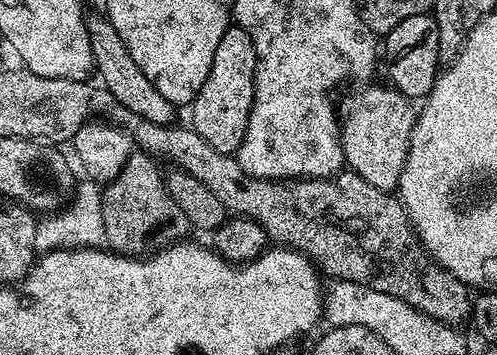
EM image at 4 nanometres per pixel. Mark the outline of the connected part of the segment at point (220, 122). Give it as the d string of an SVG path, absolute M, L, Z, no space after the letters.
M230 26L223 34L219 47L215 49L215 58L211 58L211 74L207 74L207 82L203 82L199 94L191 105L191 111L193 111L191 126L199 134L199 138L204 138L209 145L215 146L215 150L236 153L243 142L243 134L247 134L247 122L251 118L251 106L255 94L256 65L257 55L255 46L251 42L251 34L247 34L247 30L242 28Z

